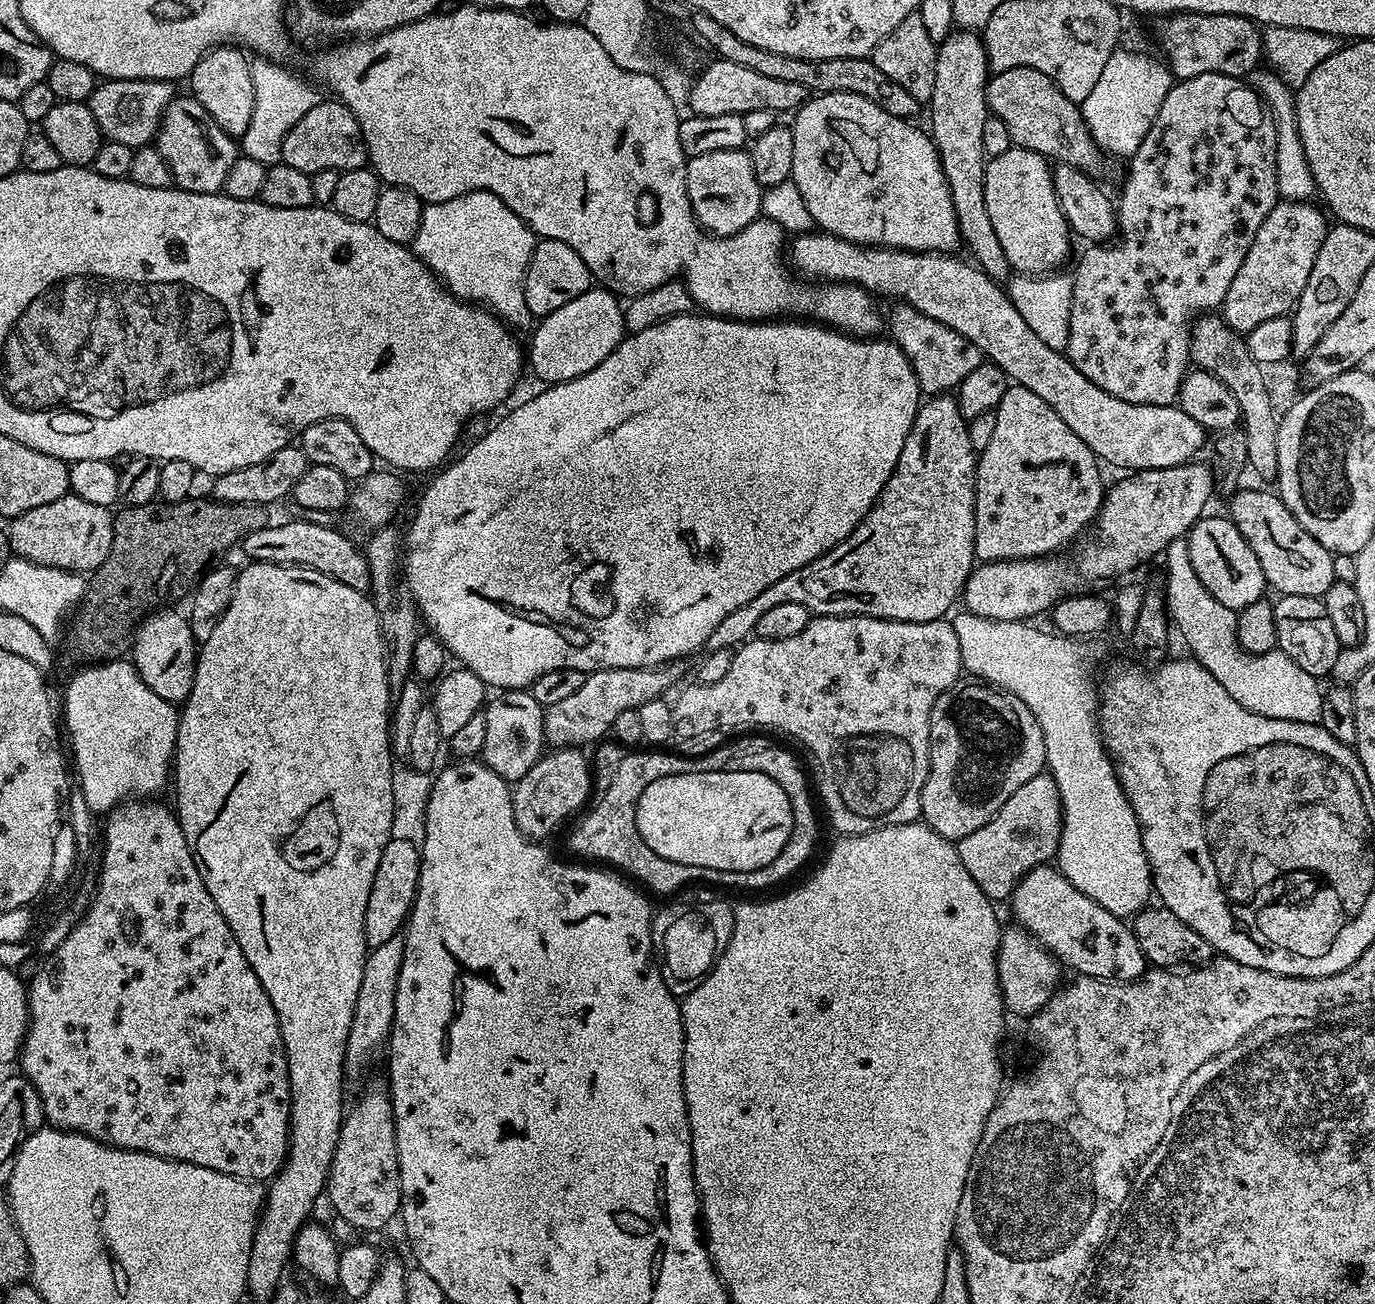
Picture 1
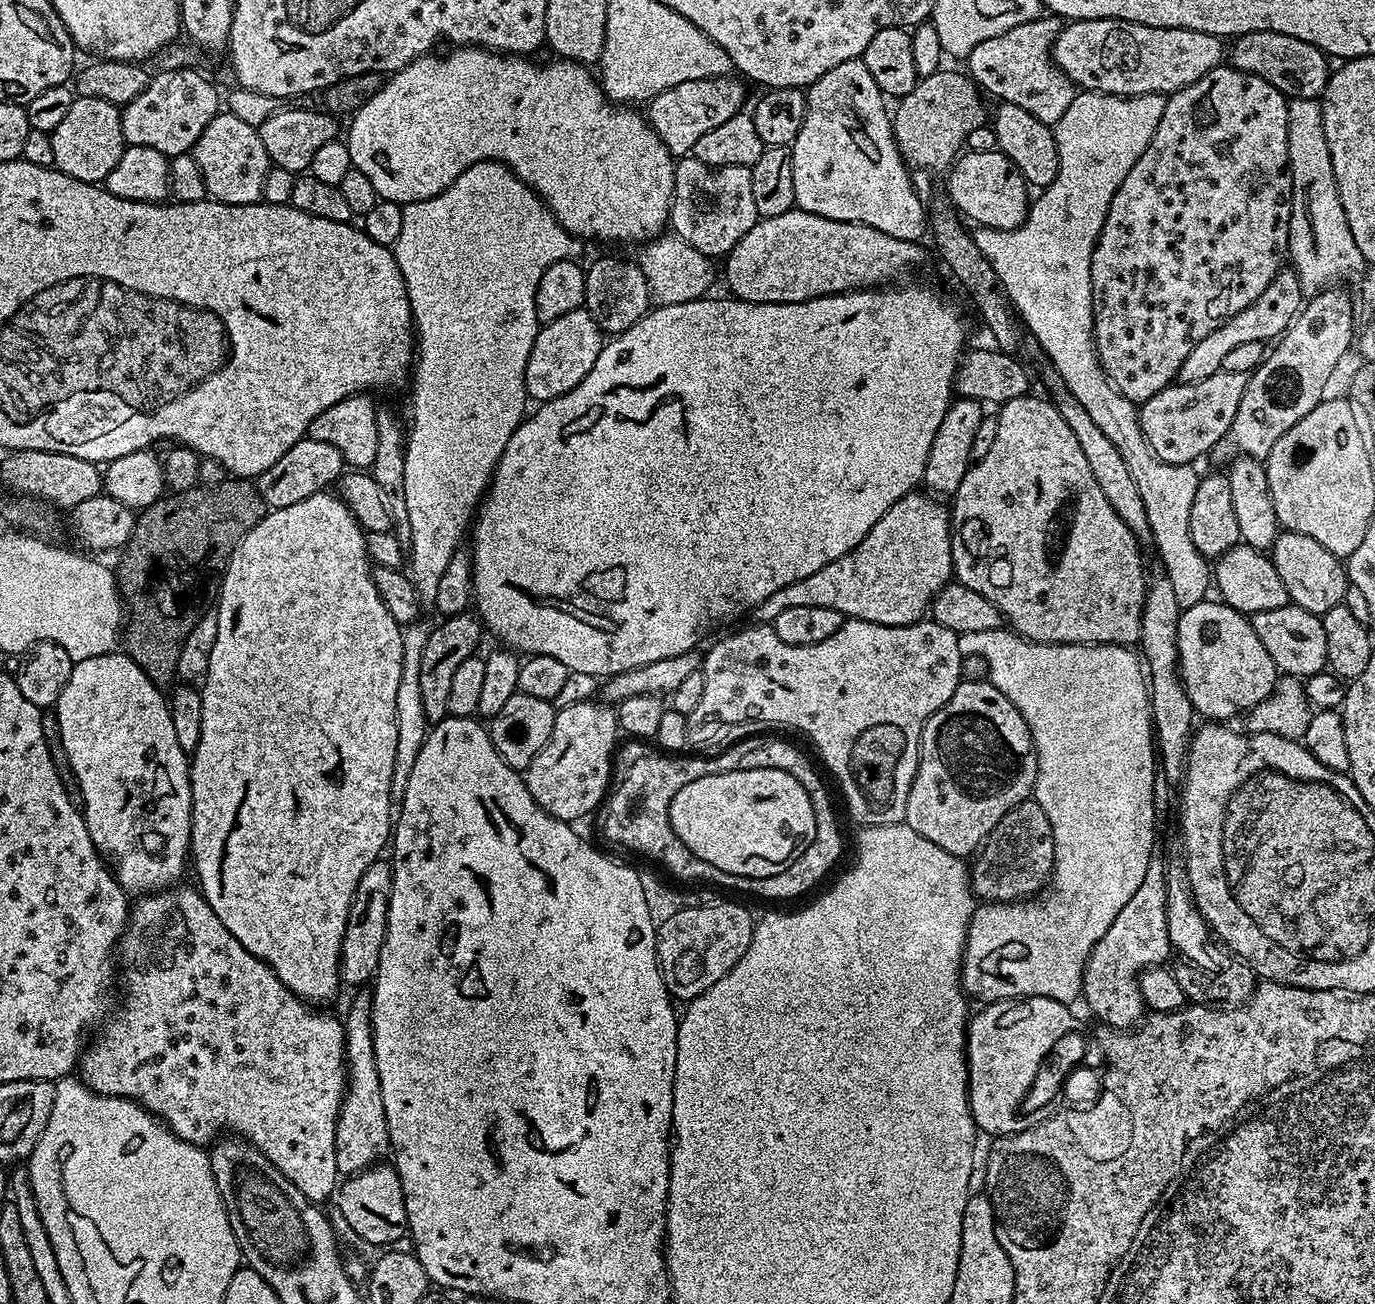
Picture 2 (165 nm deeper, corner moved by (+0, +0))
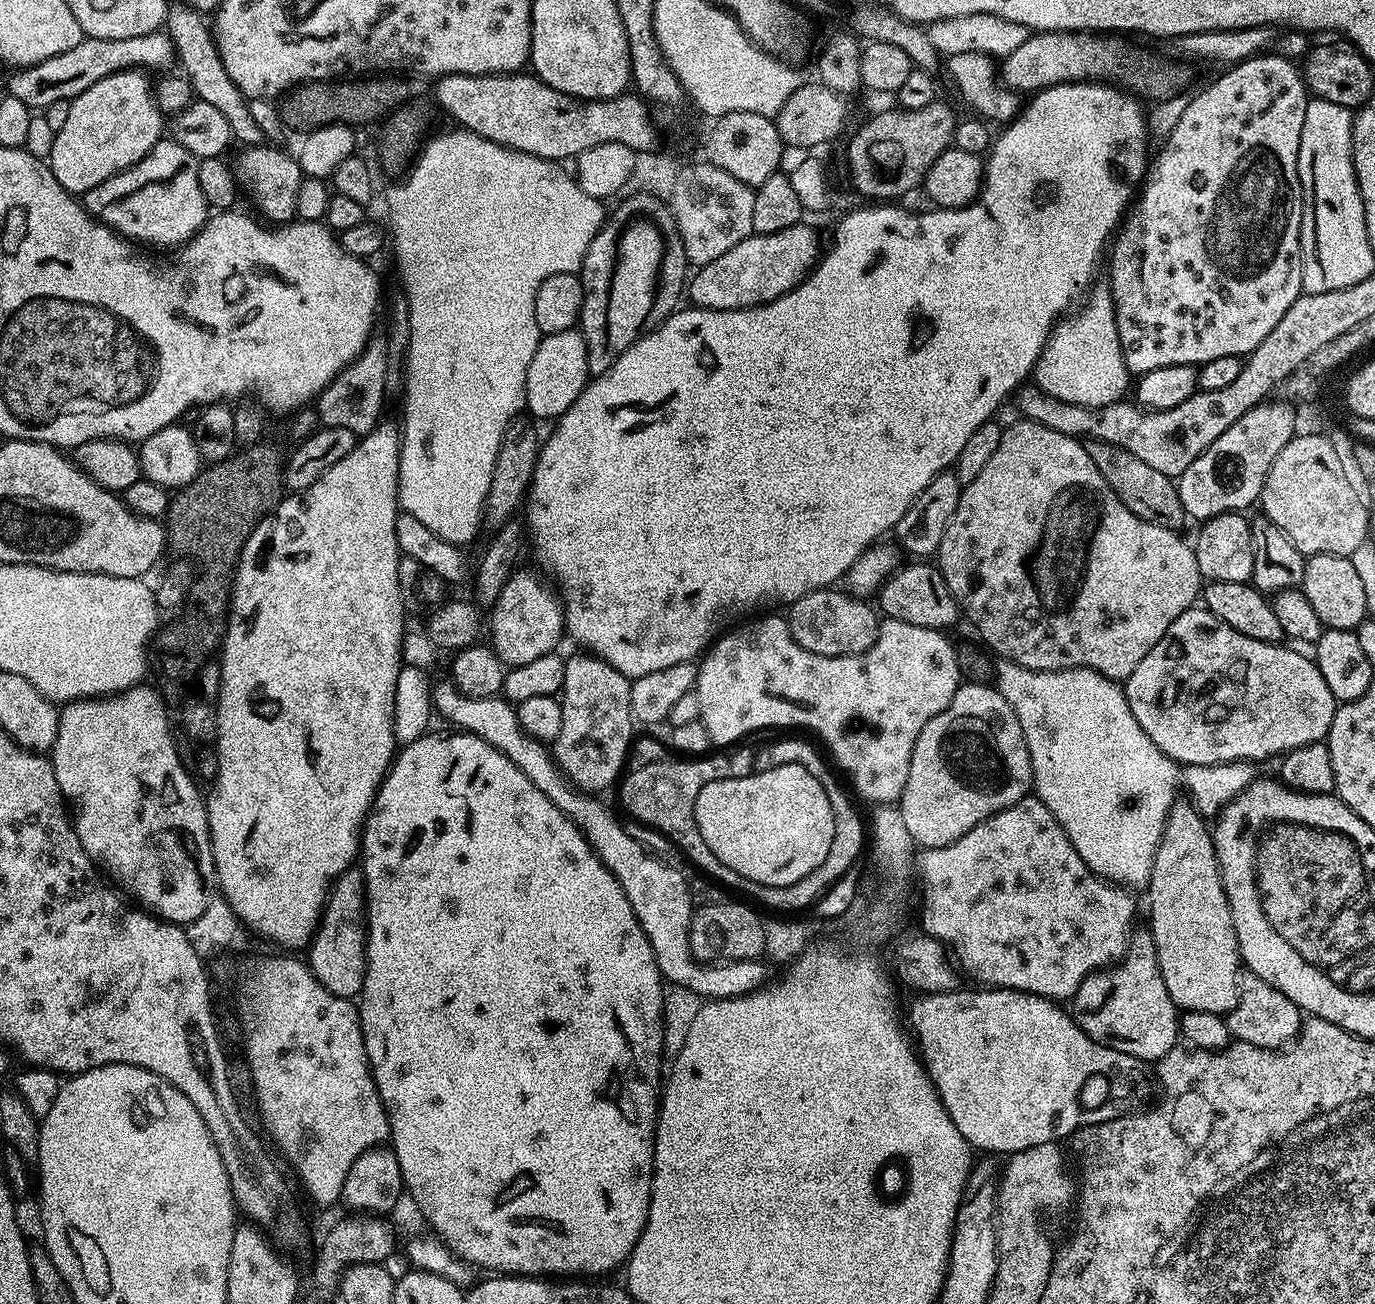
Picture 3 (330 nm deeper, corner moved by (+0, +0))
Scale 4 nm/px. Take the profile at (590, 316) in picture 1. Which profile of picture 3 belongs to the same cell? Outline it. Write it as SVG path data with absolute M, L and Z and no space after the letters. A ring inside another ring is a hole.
M571 328L565 332L544 336L538 350L534 350L534 358L530 362L530 370L526 374L524 402L527 411L532 411L531 415L537 421L555 421L579 398L589 379L588 351L583 332Z

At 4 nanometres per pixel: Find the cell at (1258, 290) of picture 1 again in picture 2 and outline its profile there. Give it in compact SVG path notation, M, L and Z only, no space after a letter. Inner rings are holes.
M1281 270L1253 304L1231 316L1226 323L1218 326L1218 330L1206 334L1206 338L1202 338L1202 342L1198 342L1194 350L1190 350L1190 358L1186 358L1186 362L1182 362L1180 367L1179 383L1202 382L1202 378L1210 378L1210 374L1221 371L1222 358L1226 358L1230 350L1244 345L1245 342L1262 342L1267 345L1283 336L1284 331L1296 319L1305 300L1304 291L1300 289L1300 280L1296 277L1295 271Z

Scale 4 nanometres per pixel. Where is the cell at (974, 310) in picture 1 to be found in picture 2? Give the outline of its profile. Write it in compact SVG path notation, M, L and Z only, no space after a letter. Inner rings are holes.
M793 210L777 216L757 219L756 224L742 234L742 238L729 251L724 264L724 280L733 297L747 304L797 304L819 296L833 296L862 288L888 286L903 274L904 268L924 260L923 243L902 238L890 238L874 226L822 218L818 214Z

